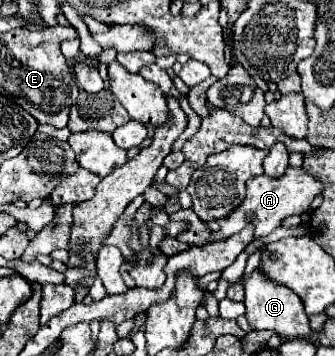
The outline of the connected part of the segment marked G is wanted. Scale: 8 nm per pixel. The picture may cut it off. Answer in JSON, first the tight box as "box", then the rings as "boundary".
{"box":[243,267,311,339],"boundary":[[[259,267],[253,273],[243,275],[243,289],[245,289],[243,303],[247,307],[245,317],[249,319],[253,329],[273,329],[283,339],[311,337],[309,319],[307,319],[307,313],[303,309],[303,303],[299,301],[299,297],[295,297],[295,293],[291,293],[287,287],[267,281],[267,277],[263,277],[263,271]]]}

